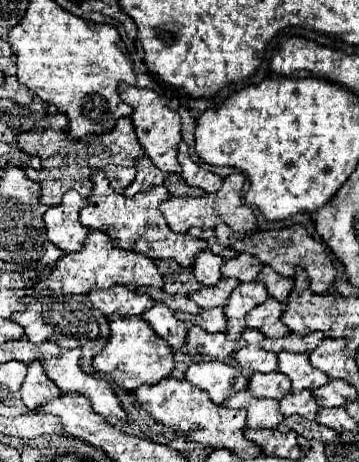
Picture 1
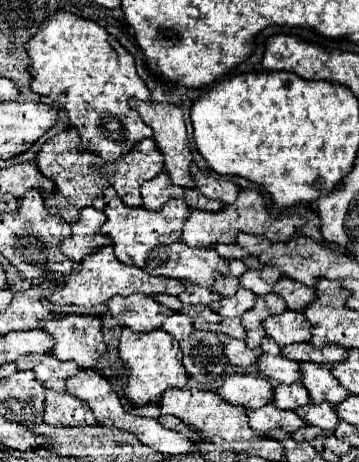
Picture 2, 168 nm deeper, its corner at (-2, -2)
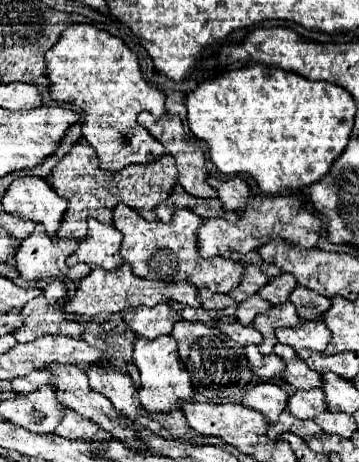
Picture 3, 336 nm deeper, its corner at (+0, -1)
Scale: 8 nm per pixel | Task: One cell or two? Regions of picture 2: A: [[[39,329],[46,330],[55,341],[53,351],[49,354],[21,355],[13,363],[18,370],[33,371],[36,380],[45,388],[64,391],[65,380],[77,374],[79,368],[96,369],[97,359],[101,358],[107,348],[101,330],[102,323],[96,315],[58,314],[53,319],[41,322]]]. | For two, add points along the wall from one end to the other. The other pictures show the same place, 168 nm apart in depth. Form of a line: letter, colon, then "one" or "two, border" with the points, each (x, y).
A: two, border (51, 352), (56, 358), (72, 360), (79, 367)

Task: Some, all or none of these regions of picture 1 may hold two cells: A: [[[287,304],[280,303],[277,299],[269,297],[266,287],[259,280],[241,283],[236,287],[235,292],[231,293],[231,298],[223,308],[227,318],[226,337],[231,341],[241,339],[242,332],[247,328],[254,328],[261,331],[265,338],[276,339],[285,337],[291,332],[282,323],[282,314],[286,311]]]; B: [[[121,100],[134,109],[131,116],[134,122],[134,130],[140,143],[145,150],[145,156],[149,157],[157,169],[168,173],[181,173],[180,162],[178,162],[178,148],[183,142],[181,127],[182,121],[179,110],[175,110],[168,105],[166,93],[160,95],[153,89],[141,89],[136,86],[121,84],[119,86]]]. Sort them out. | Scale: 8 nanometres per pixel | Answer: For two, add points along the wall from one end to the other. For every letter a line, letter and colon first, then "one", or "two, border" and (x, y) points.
A: two, border (269, 298), (261, 304), (257, 304), (246, 314), (244, 319), (247, 327)
B: one

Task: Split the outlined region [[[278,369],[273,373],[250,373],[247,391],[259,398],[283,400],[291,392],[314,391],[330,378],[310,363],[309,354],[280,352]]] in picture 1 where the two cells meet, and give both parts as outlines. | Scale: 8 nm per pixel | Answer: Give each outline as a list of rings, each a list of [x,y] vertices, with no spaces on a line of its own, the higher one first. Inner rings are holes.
[[[280,352],[278,371],[284,373],[291,382],[291,392],[314,391],[327,385],[330,378],[310,363],[309,354]]]
[[[276,370],[273,373],[250,373],[248,392],[259,398],[270,398],[275,401],[283,400],[284,396],[291,393],[289,378]]]

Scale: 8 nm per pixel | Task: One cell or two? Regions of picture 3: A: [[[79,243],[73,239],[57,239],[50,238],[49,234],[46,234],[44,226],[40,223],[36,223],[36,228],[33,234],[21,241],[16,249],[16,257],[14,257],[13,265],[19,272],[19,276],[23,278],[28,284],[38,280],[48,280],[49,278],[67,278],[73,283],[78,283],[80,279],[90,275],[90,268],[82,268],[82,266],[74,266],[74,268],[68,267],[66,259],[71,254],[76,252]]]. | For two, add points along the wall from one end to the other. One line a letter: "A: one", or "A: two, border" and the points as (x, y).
A: one

